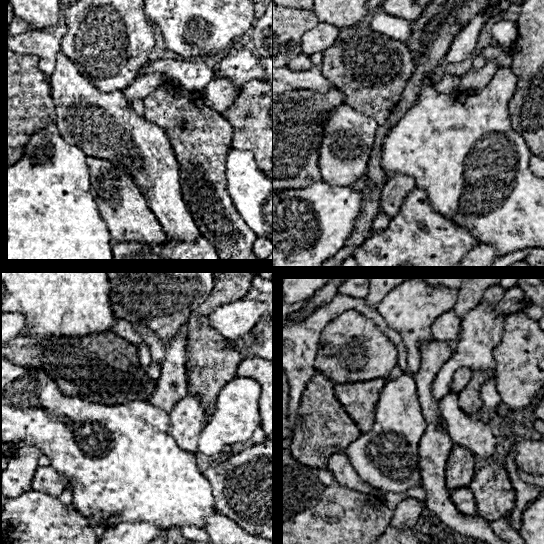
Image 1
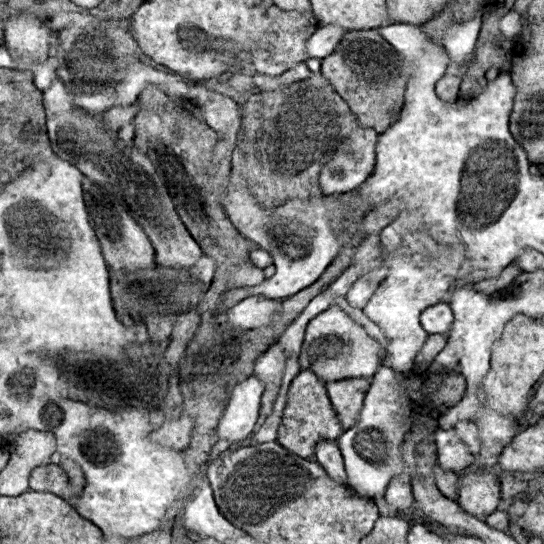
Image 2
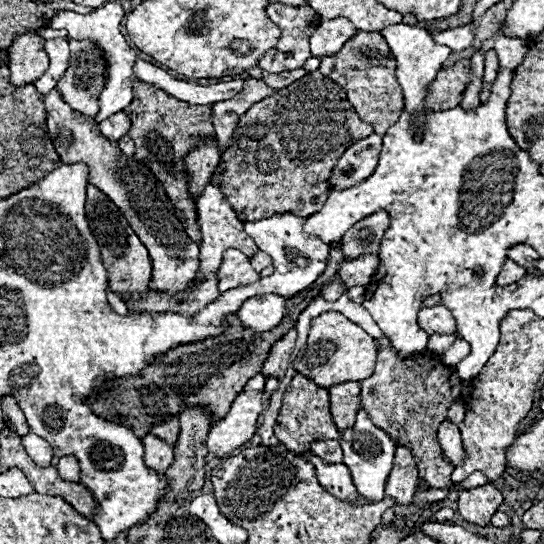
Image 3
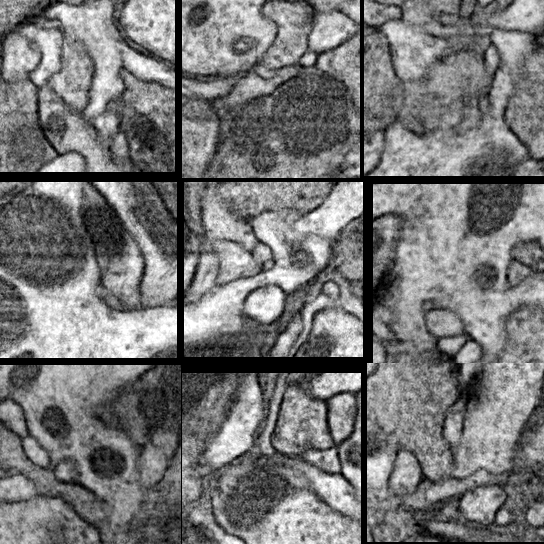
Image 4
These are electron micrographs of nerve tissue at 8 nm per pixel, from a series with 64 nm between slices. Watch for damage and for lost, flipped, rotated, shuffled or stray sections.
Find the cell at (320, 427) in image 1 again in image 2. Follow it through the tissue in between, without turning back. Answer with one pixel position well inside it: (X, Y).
(308, 420)

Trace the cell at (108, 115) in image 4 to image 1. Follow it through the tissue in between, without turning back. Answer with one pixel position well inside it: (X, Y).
(143, 86)

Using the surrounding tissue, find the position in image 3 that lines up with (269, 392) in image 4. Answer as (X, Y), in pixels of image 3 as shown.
(272, 382)

